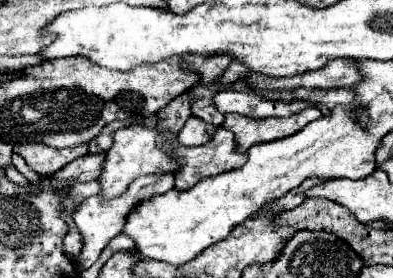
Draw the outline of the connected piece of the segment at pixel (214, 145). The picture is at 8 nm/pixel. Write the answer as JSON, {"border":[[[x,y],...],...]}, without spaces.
{"border":[[[218,128],[214,138],[204,146],[178,146],[174,156],[180,162],[180,170],[176,172],[178,190],[188,190],[208,176],[242,168],[246,162],[246,154],[234,150],[234,134],[226,128]]]}

